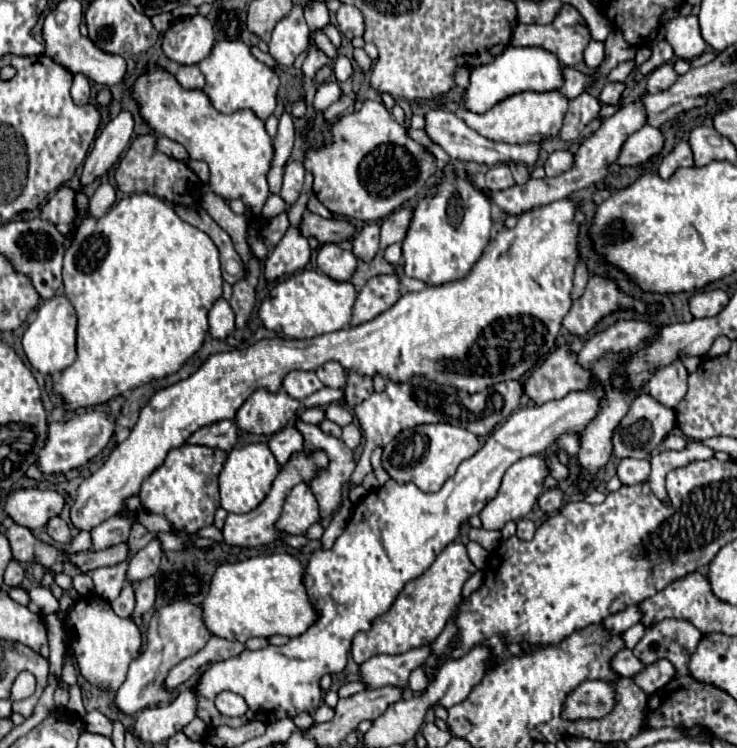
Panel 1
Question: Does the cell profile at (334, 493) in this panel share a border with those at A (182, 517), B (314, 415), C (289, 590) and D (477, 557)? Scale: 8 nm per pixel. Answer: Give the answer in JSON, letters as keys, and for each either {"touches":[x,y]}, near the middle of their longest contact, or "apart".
{"A":"apart","B":{"touches":[306,422]},"C":"apart","D":"apart"}

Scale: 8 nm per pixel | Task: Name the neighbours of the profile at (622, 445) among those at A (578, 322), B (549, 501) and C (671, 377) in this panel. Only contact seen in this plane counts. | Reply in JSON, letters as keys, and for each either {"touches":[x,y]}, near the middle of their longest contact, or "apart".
{"A":"apart","B":"apart","C":{"touches":[658,401]}}

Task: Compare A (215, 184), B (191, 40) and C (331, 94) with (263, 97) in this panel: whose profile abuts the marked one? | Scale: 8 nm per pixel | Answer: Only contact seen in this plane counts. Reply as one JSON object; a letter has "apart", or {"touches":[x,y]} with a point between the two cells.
{"A":{"touches":[232,111]},"B":{"touches":[208,55]},"C":"apart"}

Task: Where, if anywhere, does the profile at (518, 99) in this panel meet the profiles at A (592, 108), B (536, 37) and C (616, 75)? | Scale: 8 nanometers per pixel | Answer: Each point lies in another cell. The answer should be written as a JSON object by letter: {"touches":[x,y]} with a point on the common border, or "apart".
{"A":{"touches":[564,118]},"B":"apart","C":"apart"}

